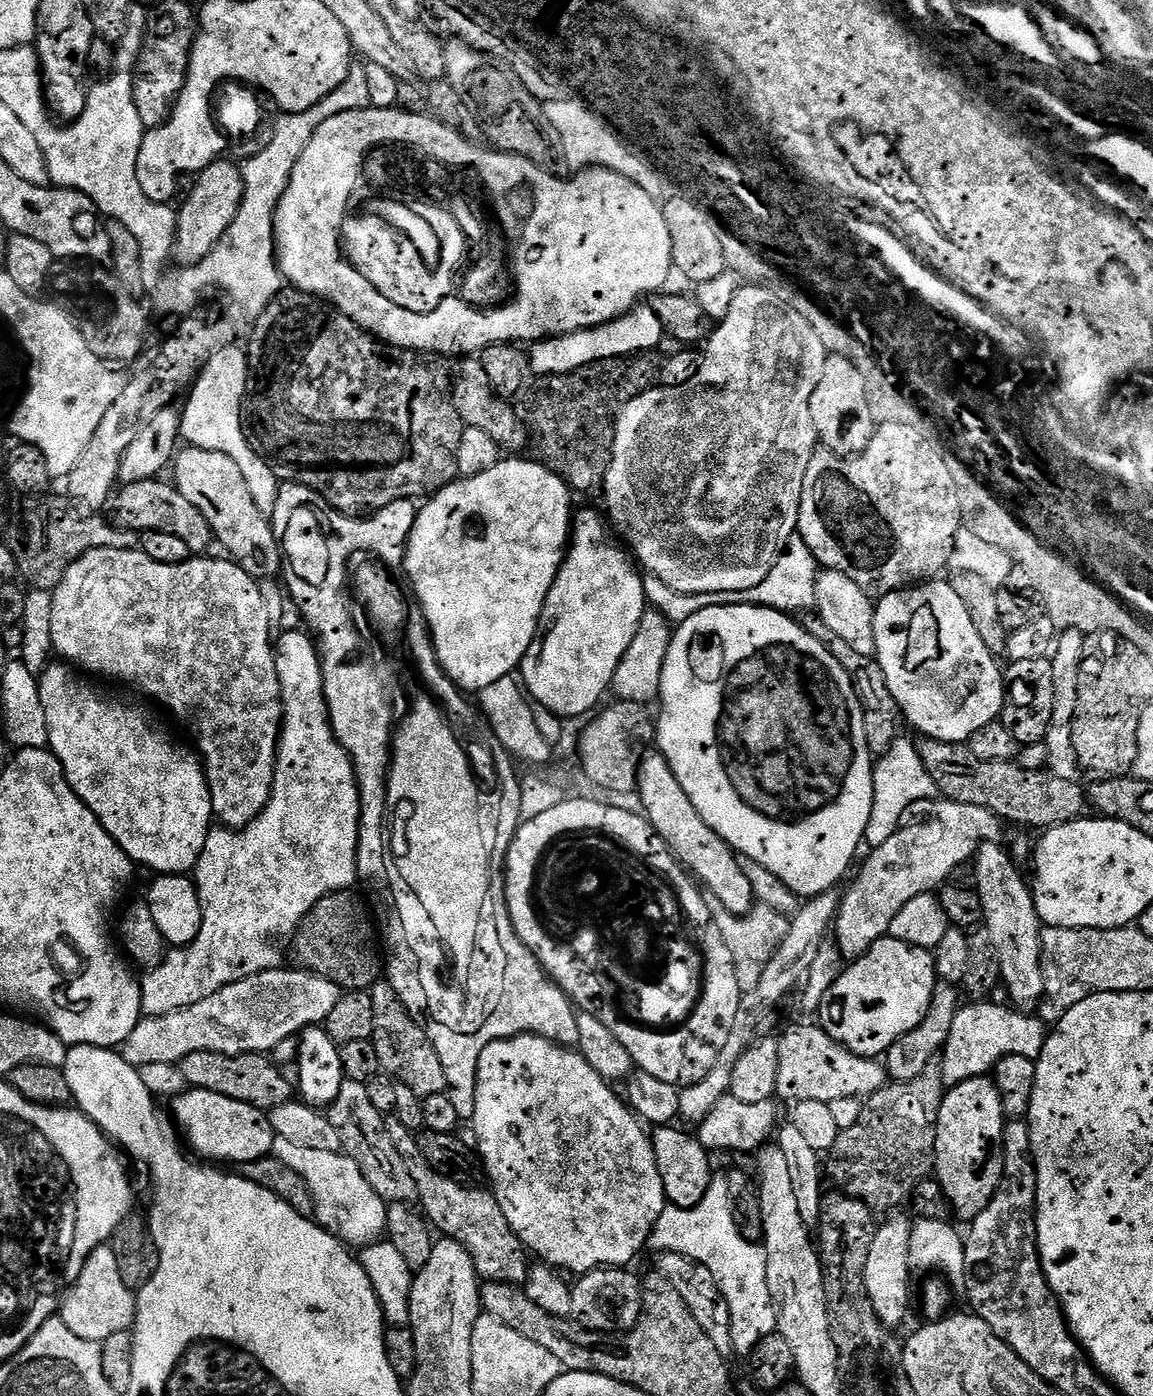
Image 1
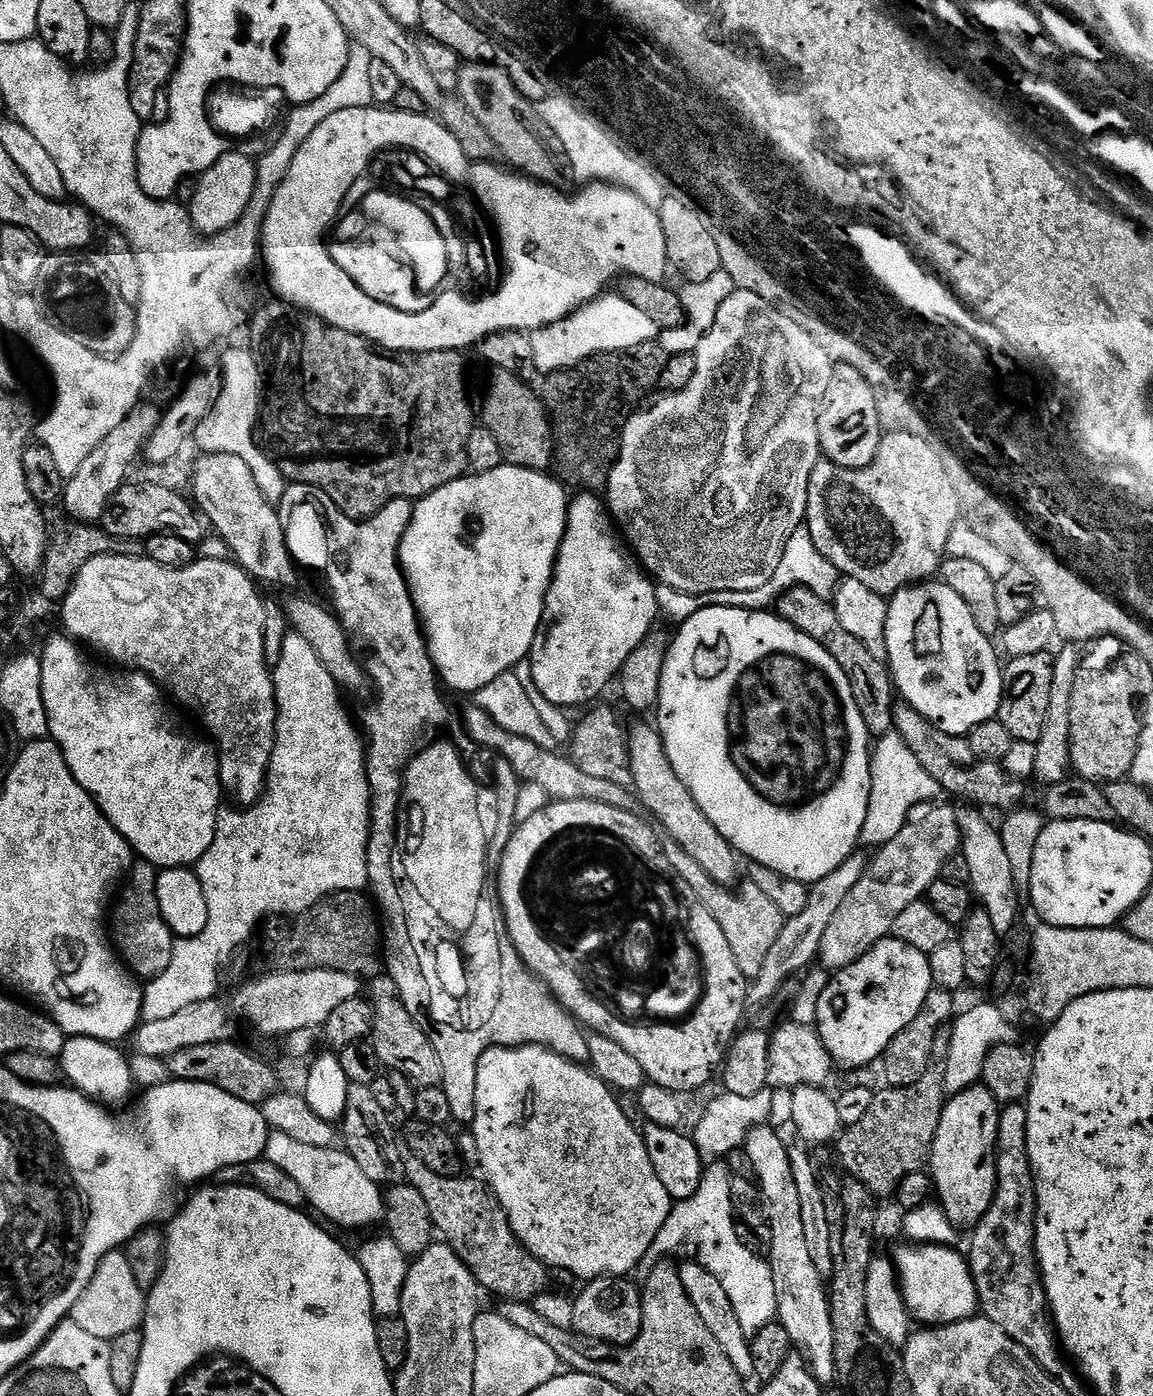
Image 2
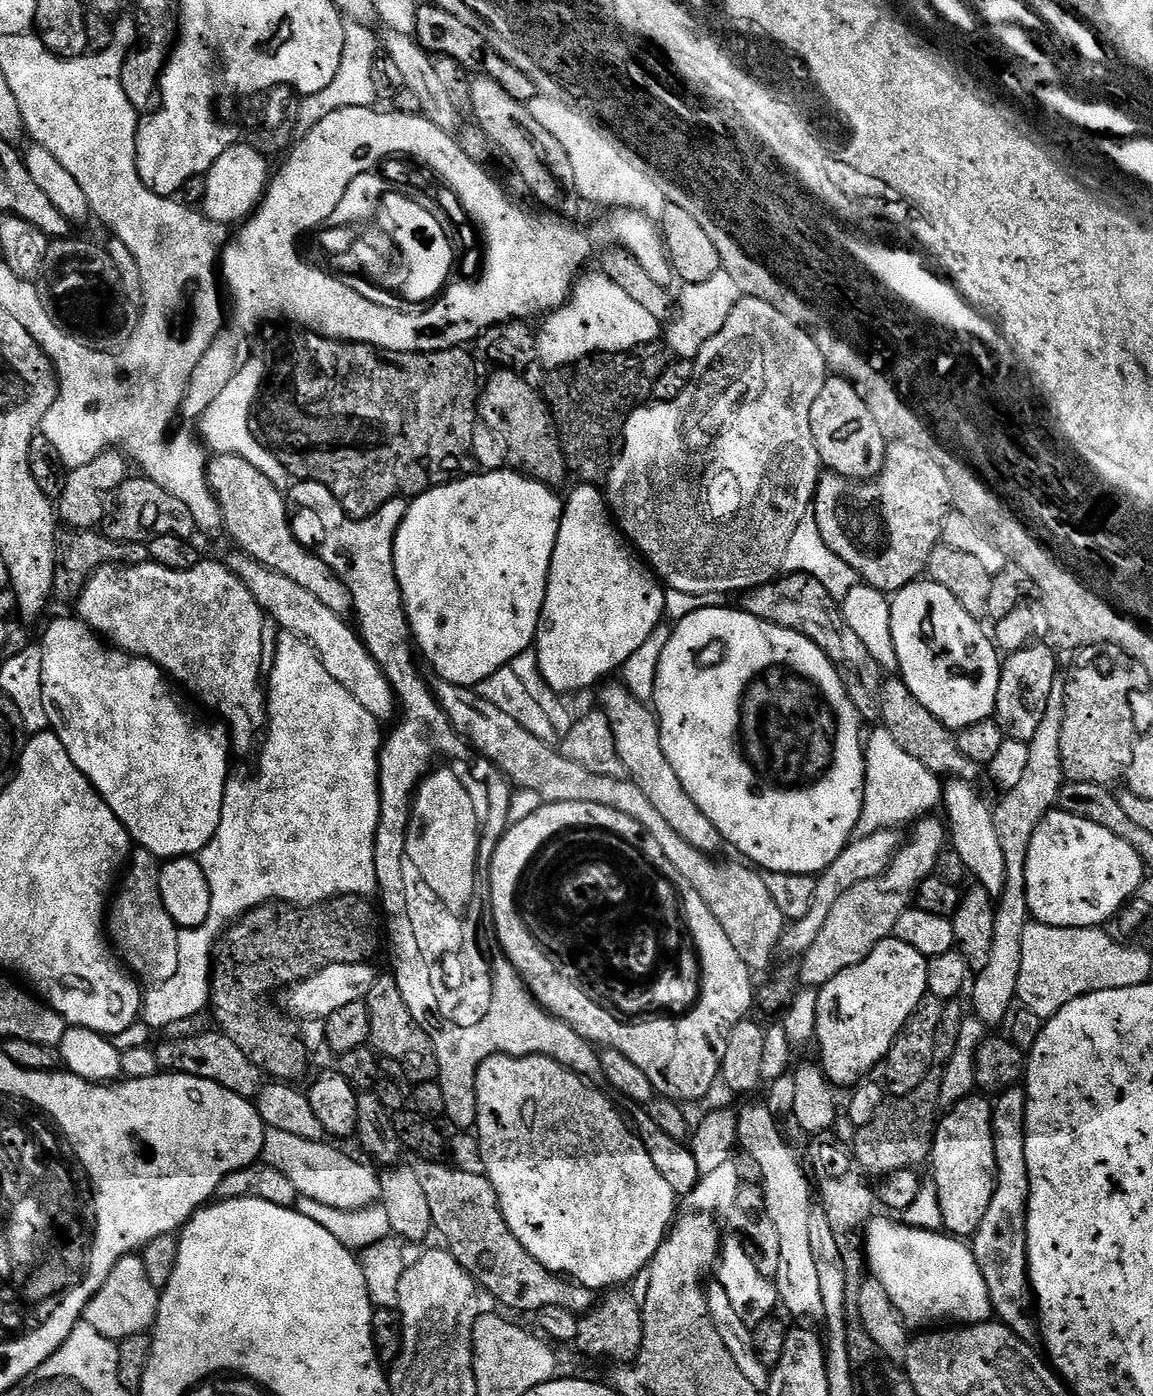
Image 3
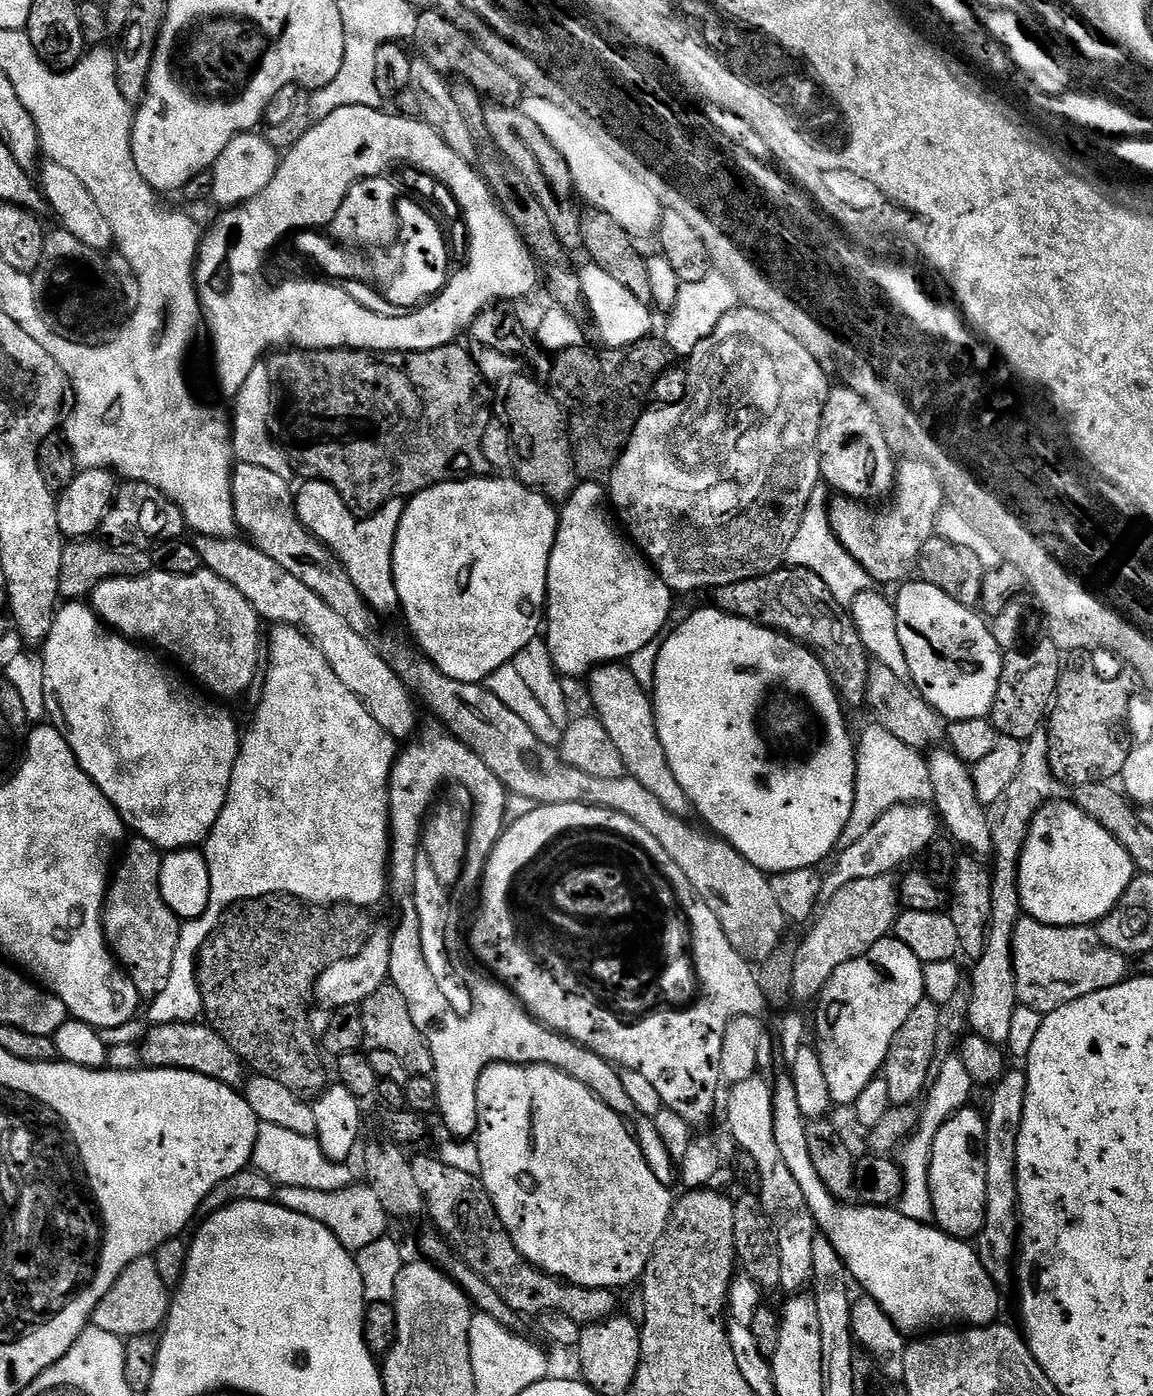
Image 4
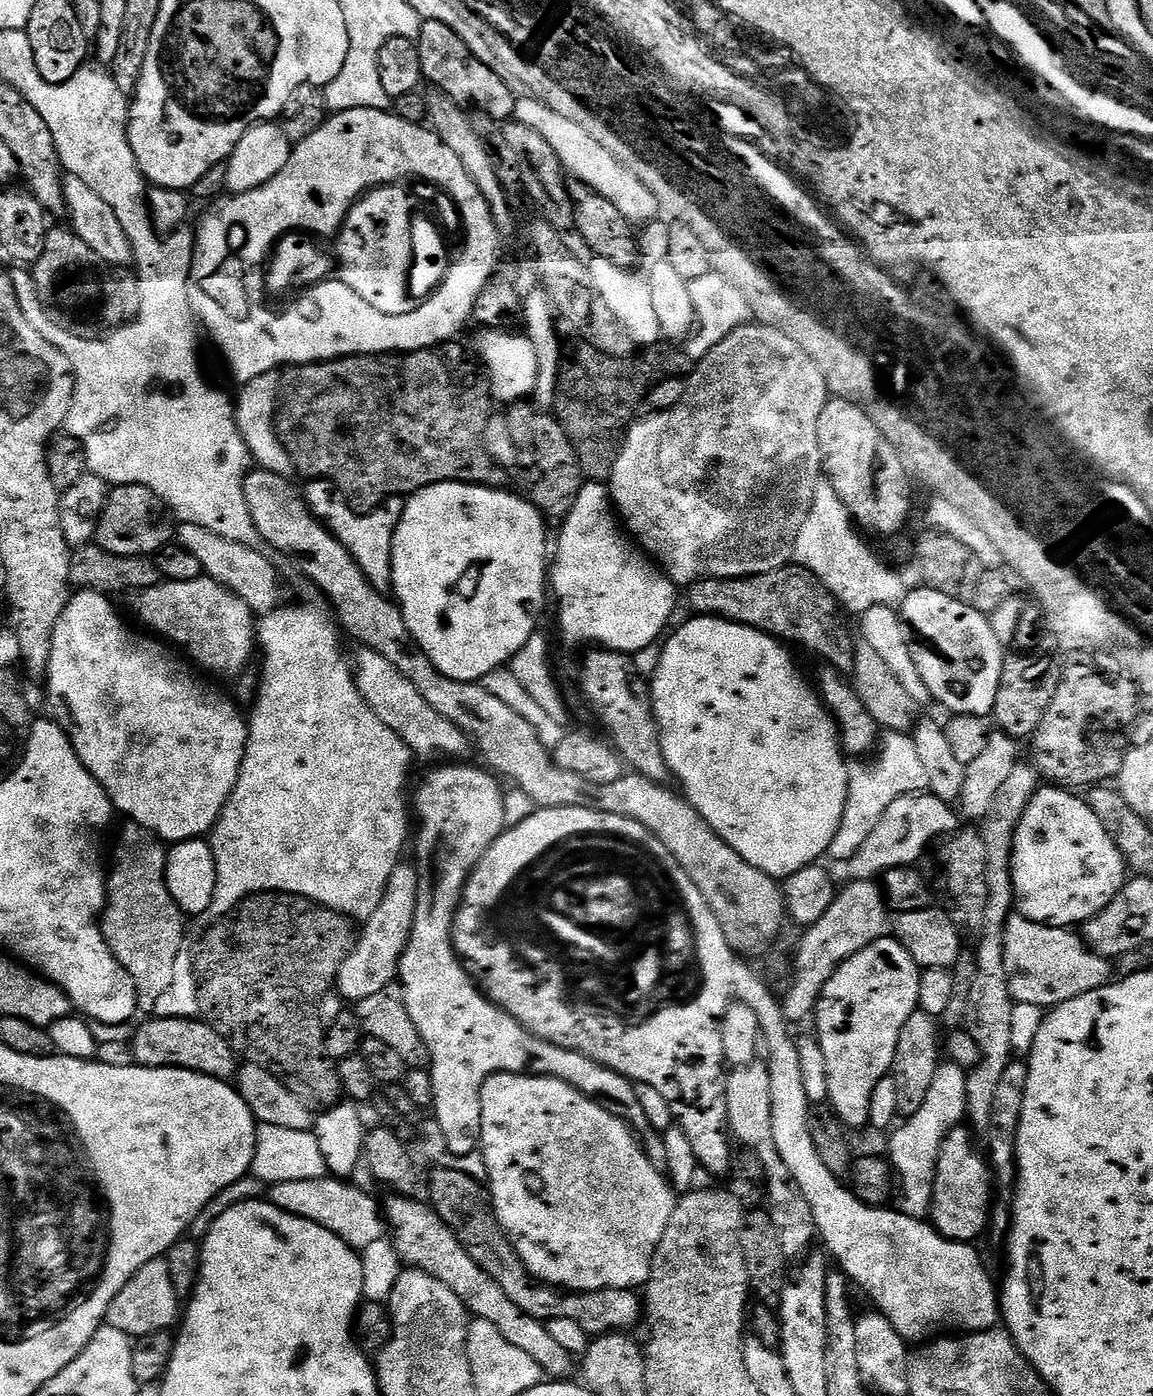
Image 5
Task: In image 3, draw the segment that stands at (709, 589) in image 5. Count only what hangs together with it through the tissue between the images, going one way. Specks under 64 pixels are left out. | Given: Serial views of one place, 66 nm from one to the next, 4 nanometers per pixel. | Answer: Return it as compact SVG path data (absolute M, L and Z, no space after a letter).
M804 572L784 574L769 584L743 593L742 600L743 611L754 614L754 618L777 624L786 630L794 630L818 645L838 670L846 686L846 694L850 702L854 702L861 721L879 721L880 695L886 679L885 673L880 664L874 662L874 657L871 656L870 650L866 650L858 634L850 630L850 626L844 621L841 605L826 590L826 586L822 586L822 582Z

